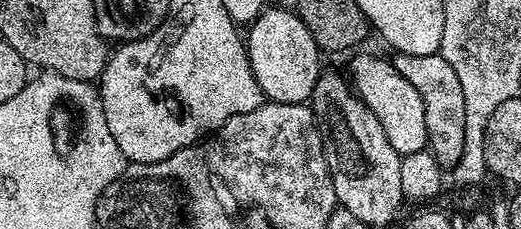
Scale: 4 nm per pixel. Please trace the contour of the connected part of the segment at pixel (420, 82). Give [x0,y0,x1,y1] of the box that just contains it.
[391,53,465,169]

